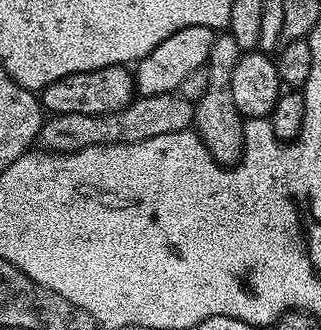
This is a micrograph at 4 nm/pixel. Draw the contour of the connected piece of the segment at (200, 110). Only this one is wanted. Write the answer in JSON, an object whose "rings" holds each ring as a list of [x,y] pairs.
{"rings":[[[229,34],[215,35],[212,42],[212,54],[206,59],[206,73],[208,74],[208,90],[194,104],[193,131],[198,133],[204,146],[212,154],[217,164],[227,166],[238,163],[242,158],[242,126],[244,117],[236,110],[232,102],[232,70],[241,58],[243,49],[236,46],[236,38]]]}

